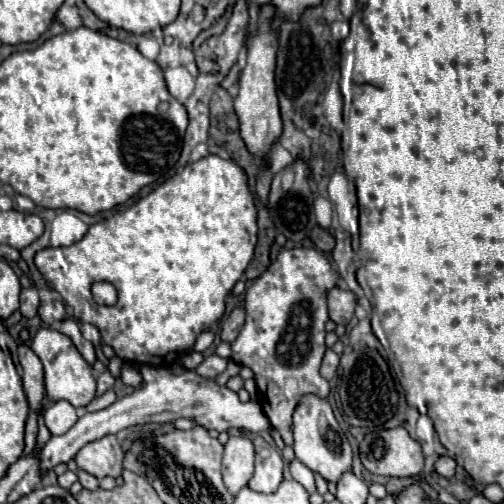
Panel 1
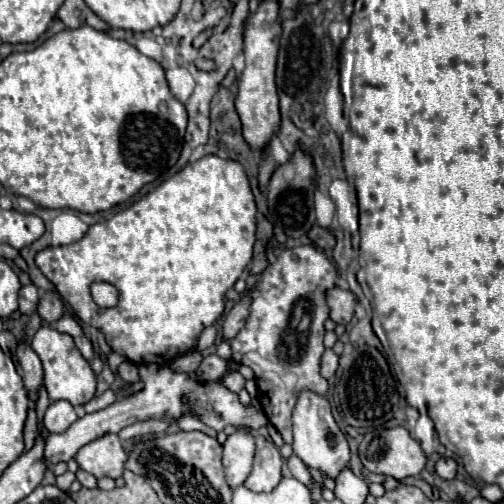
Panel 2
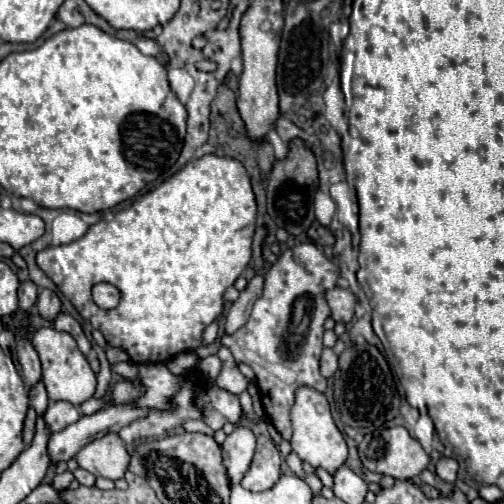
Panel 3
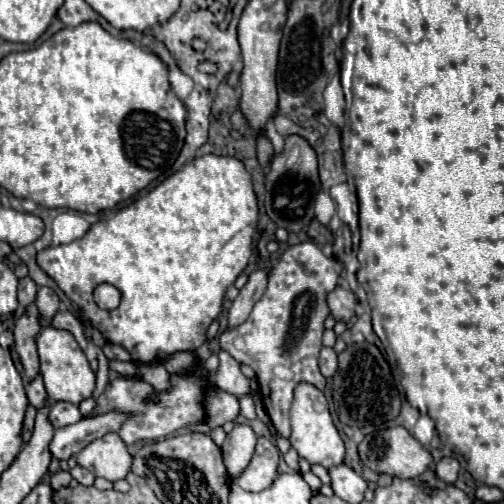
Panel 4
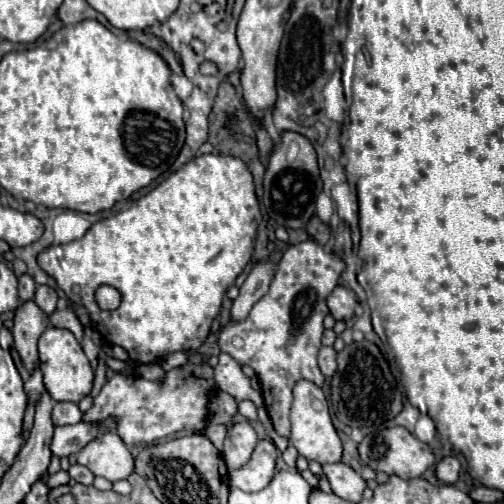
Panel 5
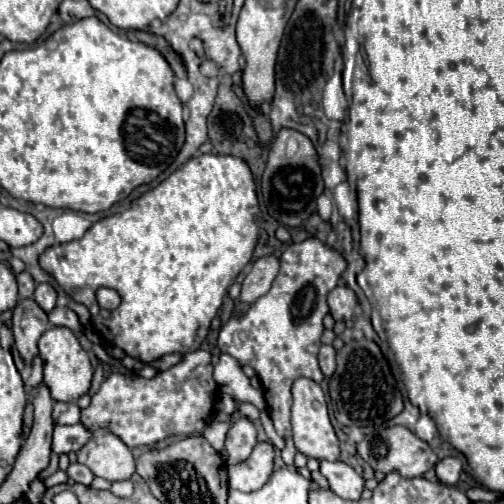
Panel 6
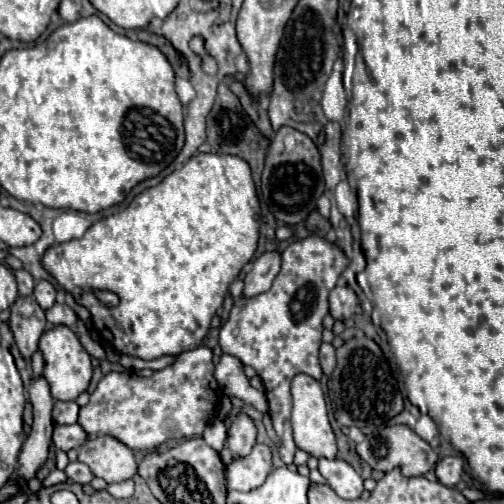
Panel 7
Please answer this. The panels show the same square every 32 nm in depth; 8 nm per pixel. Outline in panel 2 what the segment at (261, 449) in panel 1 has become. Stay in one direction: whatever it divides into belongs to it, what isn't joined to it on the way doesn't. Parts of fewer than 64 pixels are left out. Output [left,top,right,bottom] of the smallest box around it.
[244,436,282,492]

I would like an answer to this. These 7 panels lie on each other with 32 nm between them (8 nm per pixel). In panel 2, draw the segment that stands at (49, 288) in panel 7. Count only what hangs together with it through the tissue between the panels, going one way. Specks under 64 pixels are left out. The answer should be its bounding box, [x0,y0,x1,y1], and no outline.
[38,292,64,324]

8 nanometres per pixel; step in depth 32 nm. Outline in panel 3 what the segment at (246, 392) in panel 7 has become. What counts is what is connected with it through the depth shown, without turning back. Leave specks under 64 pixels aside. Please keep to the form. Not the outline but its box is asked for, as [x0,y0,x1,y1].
[214,348,246,394]

